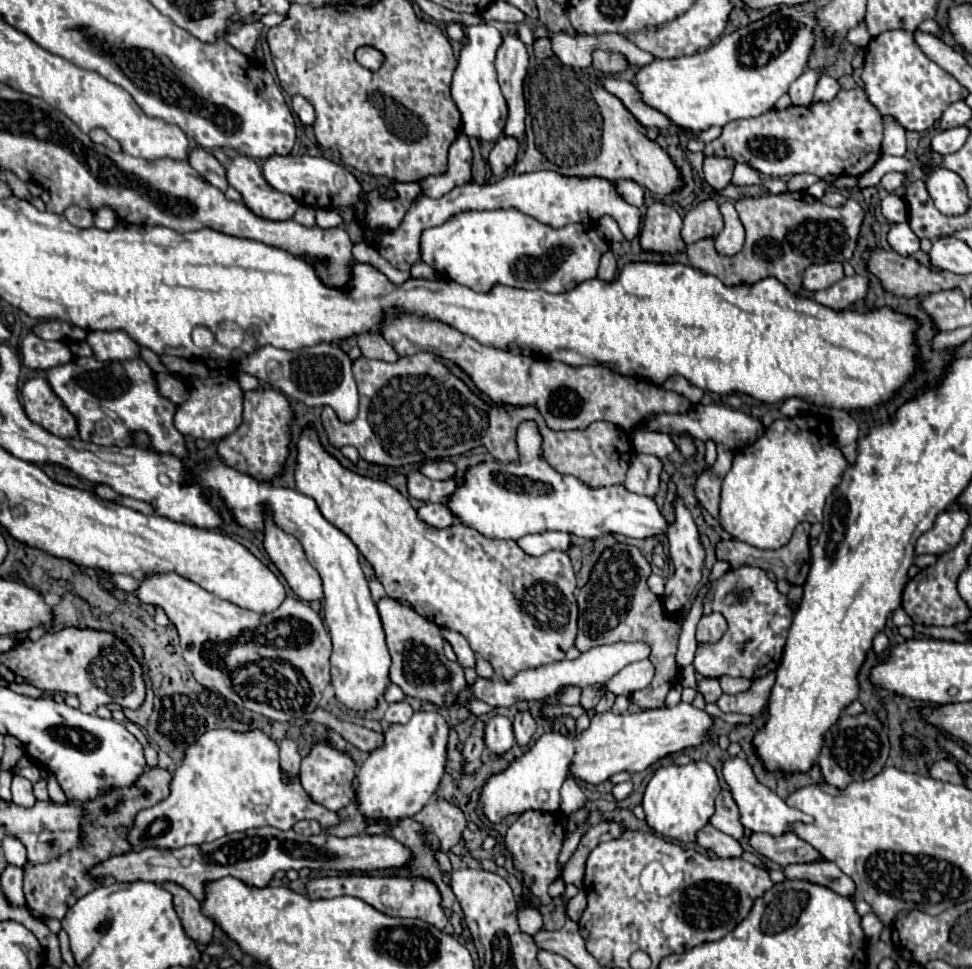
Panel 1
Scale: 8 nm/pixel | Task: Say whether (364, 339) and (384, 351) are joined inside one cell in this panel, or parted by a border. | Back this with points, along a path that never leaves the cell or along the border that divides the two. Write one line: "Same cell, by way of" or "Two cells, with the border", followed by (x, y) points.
Same cell, by way of (374, 346)

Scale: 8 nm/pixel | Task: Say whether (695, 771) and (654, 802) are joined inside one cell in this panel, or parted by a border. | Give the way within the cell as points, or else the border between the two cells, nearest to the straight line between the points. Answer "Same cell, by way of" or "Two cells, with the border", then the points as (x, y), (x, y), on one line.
Same cell, by way of (676, 784)

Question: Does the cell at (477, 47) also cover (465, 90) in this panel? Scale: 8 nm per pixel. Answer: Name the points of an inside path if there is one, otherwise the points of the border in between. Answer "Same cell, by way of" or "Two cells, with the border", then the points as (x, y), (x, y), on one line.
Same cell, by way of (474, 69)

